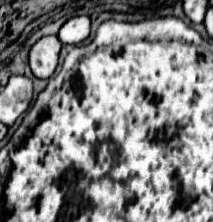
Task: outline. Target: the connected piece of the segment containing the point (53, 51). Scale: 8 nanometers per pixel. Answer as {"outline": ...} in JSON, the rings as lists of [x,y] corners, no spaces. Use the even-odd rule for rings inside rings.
{"outline":[[[48,35],[38,39],[32,49],[30,49],[30,69],[38,79],[48,79],[58,63],[58,53],[60,53],[62,43],[58,41],[56,35]]]}

